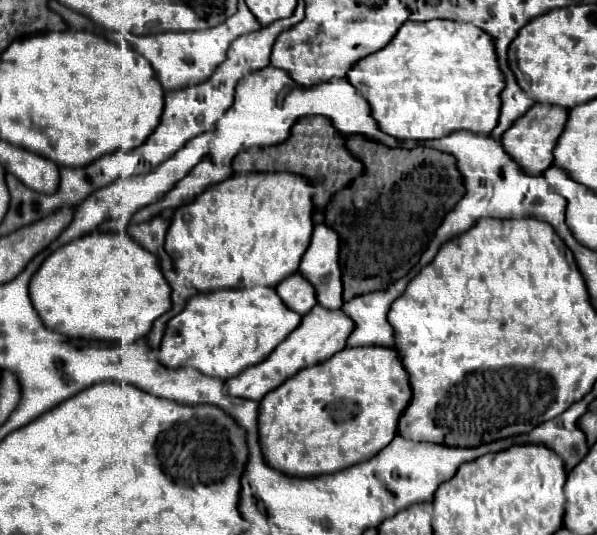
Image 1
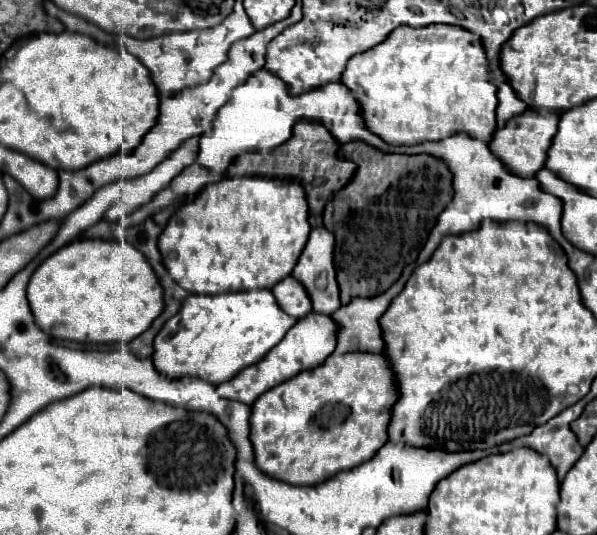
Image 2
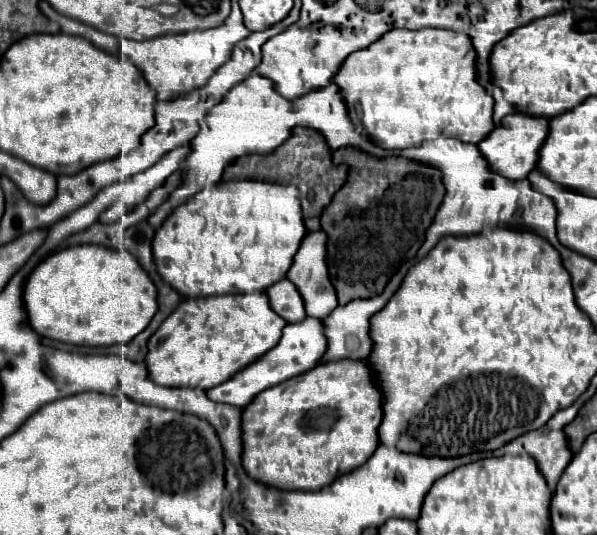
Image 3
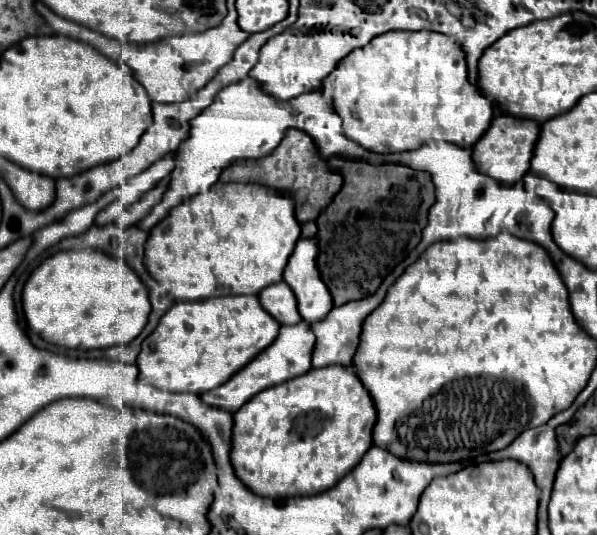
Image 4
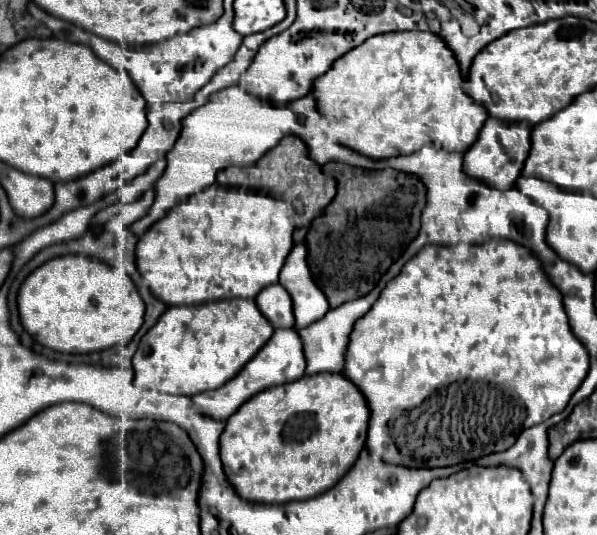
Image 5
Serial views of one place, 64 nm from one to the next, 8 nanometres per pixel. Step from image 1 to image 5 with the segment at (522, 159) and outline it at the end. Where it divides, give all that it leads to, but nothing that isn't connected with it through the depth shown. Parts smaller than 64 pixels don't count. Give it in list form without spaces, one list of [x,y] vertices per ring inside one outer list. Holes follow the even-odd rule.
[[[488,118],[480,130],[478,140],[464,152],[464,166],[462,166],[464,172],[490,188],[498,190],[512,188],[530,150],[530,128],[532,128],[530,124],[512,124]]]

